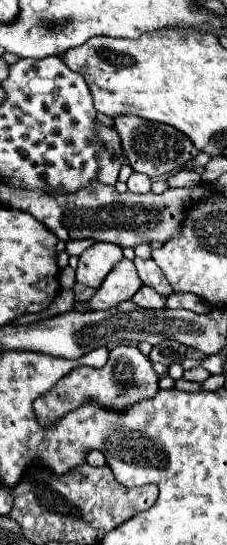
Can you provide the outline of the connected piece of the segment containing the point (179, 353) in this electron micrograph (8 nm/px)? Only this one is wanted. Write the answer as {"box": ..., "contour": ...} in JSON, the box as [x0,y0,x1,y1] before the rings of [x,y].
{"box":[150,340,188,366],"contour":[[[166,340],[166,342],[160,342],[152,348],[150,360],[162,362],[164,366],[182,364],[184,358],[186,358],[186,352],[188,352],[188,346],[184,346],[180,342],[174,342],[174,340]]]}

